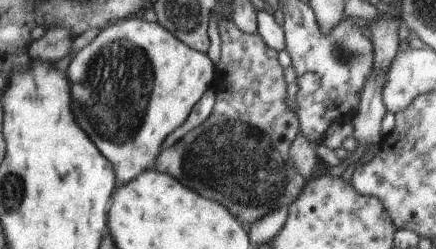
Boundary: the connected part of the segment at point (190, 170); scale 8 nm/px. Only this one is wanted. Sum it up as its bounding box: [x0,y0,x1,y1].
[154,16,308,228]

